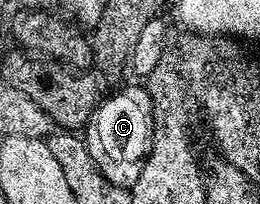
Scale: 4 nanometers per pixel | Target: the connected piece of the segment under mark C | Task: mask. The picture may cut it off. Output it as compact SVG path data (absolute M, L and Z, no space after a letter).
M143 85L128 86L101 101L86 126L86 141L94 164L110 184L130 188L138 180L152 146L152 101Z

